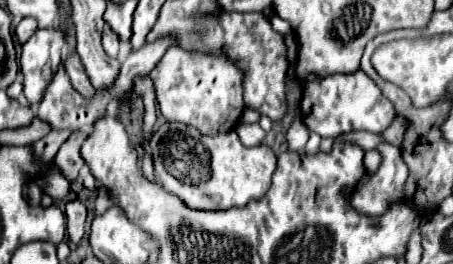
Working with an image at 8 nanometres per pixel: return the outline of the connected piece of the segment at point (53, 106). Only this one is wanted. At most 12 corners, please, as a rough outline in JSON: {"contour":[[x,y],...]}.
{"contour":[[64,62],[38,104],[54,130],[86,130],[106,114],[112,94],[82,98]]}

